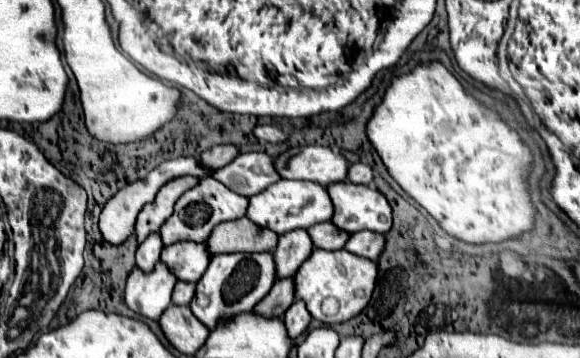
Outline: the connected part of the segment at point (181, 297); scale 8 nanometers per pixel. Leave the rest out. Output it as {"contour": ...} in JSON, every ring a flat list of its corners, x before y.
{"contour":[[179,280,173,290,173,304,189,304,193,300,193,290,195,290,193,282]]}

